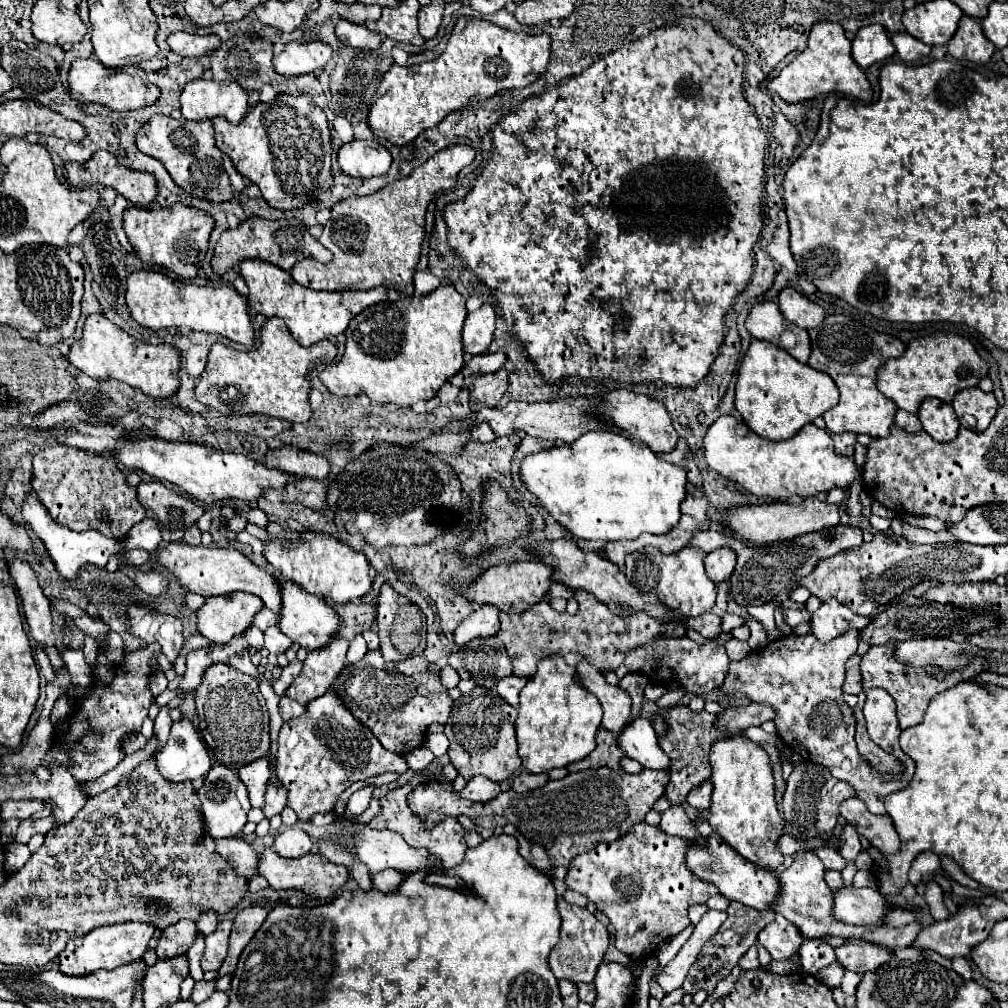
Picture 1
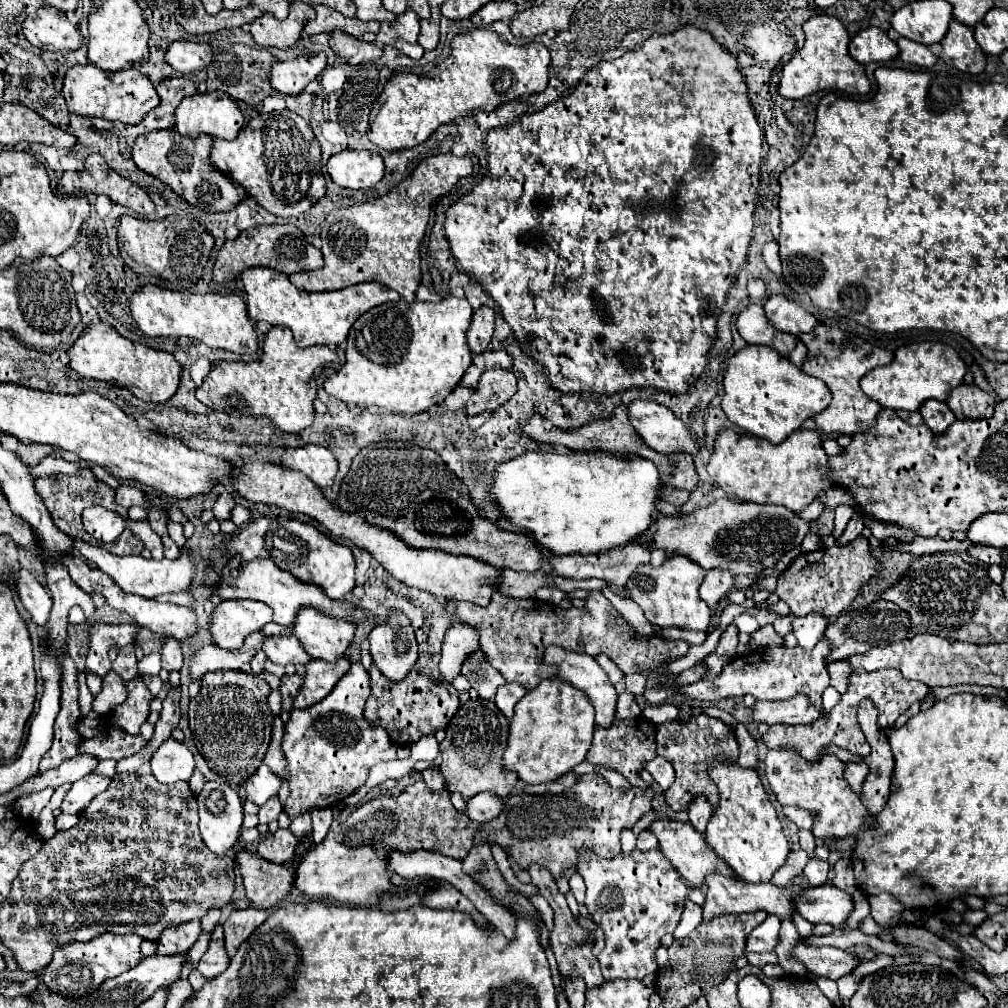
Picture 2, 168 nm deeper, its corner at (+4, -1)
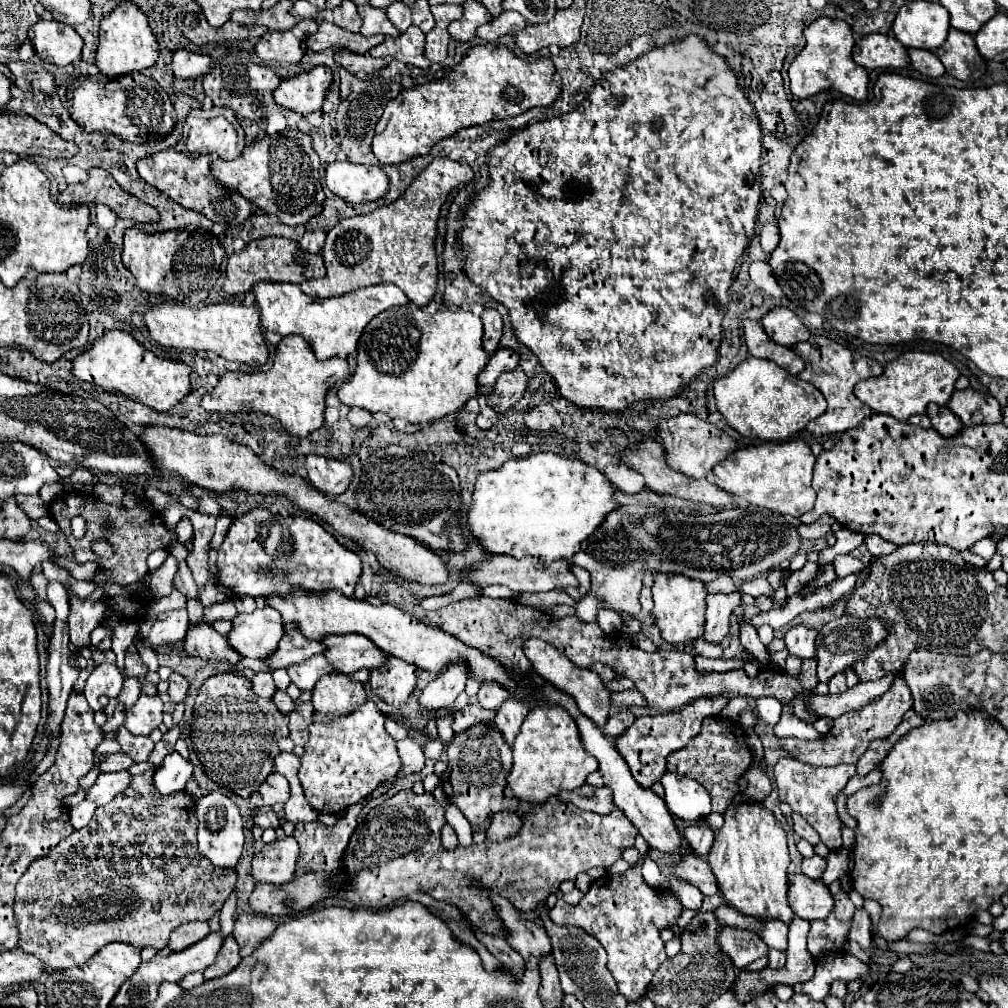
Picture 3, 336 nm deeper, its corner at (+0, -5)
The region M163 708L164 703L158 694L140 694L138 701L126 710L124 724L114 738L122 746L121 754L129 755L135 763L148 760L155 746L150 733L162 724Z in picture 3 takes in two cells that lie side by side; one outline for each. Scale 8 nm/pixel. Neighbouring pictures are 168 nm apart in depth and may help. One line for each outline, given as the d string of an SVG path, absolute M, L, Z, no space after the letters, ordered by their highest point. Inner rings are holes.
M158 694L142 695L126 710L123 726L132 735L150 736L162 724L164 703Z
M124 726L118 728L117 736L114 739L122 746L121 754L129 755L135 763L148 760L150 752L154 750L155 746L150 736L132 735Z

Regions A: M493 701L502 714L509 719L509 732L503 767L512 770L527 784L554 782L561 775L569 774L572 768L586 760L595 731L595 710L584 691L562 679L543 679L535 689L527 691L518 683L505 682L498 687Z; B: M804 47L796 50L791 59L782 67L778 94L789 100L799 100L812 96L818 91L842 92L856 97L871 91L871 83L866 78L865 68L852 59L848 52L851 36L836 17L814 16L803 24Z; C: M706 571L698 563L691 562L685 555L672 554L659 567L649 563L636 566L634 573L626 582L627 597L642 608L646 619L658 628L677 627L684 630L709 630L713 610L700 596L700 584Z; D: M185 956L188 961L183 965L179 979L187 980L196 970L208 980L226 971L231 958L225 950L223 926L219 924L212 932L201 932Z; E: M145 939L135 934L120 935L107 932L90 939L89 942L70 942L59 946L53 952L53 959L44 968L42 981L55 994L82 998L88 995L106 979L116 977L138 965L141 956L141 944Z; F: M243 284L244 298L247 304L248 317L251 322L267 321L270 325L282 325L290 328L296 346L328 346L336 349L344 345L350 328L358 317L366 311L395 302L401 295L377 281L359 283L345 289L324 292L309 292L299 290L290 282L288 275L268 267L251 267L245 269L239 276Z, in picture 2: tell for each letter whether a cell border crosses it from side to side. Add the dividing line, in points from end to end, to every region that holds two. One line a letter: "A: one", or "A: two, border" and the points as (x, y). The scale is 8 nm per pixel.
A: two, border (527, 691), (517, 701), (512, 718), (509, 720)
B: one
C: one
D: two, border (211, 932), (207, 948), (199, 958), (197, 969)
E: one
F: one

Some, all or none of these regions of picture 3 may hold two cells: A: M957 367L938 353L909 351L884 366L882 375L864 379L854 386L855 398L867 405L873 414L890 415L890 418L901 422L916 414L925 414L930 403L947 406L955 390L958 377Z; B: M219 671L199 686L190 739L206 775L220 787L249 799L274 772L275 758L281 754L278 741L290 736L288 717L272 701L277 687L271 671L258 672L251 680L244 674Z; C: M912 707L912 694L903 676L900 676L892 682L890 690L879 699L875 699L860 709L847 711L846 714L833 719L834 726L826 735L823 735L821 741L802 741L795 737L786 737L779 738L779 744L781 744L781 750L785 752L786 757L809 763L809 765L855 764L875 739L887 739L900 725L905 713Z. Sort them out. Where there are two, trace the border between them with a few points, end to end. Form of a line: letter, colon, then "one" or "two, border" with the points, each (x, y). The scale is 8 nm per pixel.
A: one
B: two, border (251, 680), (251, 690), (257, 696), (271, 698)
C: one

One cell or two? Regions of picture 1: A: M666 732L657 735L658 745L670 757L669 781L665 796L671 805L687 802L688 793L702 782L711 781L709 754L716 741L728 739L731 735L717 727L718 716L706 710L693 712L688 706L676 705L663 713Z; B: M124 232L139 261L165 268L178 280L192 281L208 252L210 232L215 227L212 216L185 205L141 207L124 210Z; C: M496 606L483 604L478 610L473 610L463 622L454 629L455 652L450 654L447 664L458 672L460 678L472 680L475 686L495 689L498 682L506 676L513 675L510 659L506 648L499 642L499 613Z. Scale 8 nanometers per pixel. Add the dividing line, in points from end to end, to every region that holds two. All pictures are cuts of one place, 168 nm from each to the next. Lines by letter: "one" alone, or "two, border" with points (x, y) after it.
A: one
B: one
C: two, border (496, 635), (475, 637), (456, 650)

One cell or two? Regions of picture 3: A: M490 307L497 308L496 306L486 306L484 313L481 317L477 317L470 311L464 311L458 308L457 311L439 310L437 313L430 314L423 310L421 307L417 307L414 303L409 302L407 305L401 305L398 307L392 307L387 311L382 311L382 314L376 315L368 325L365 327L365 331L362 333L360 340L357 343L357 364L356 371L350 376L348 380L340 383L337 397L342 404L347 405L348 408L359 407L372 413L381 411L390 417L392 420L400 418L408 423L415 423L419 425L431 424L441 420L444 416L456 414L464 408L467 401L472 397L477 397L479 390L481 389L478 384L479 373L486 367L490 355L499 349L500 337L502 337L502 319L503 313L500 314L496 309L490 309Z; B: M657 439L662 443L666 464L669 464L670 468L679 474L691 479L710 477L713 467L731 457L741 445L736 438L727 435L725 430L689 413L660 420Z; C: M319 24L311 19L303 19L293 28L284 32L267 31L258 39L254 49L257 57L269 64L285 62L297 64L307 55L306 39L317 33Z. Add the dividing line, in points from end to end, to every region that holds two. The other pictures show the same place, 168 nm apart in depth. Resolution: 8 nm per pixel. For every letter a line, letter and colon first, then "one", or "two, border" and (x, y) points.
A: two, border (481, 317), (483, 330), (482, 348), (489, 355)
B: one
C: one

